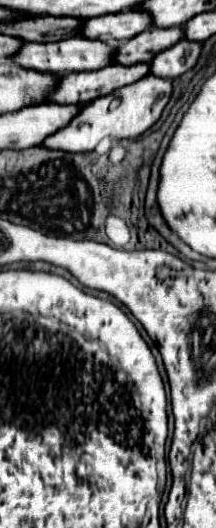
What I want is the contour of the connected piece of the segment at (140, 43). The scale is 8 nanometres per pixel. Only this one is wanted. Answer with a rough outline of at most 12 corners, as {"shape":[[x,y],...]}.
{"shape":[[151,27],[125,41],[115,63],[149,63],[183,39],[183,27]]}

